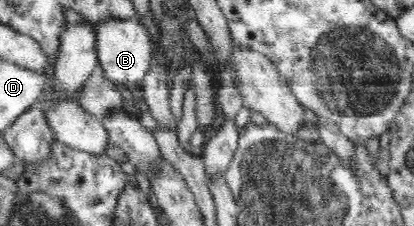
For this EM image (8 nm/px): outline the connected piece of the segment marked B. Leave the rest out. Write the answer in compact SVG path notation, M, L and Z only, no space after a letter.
M104 17L97 23L95 48L98 61L98 73L104 75L114 85L124 84L130 88L139 86L148 75L152 63L152 36L150 31L136 18Z

